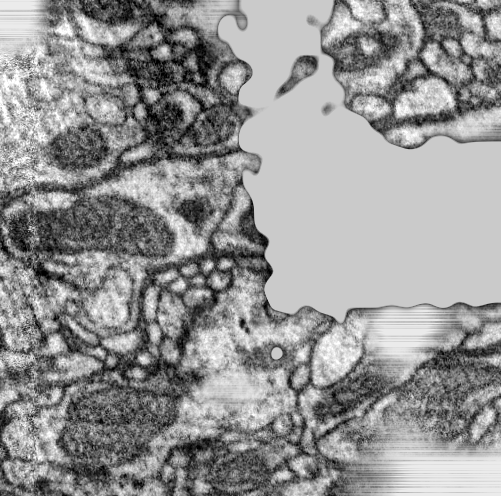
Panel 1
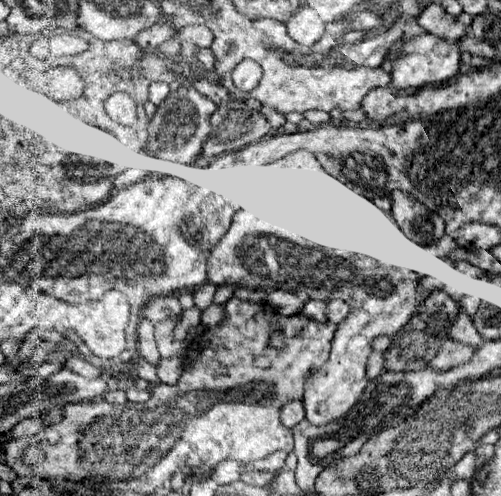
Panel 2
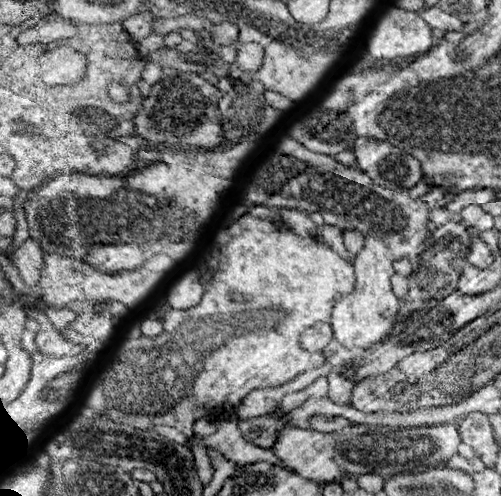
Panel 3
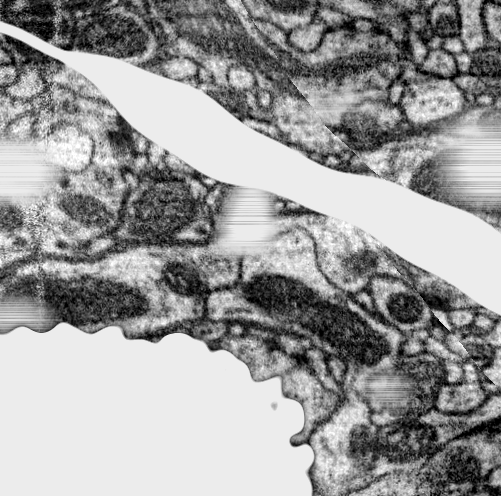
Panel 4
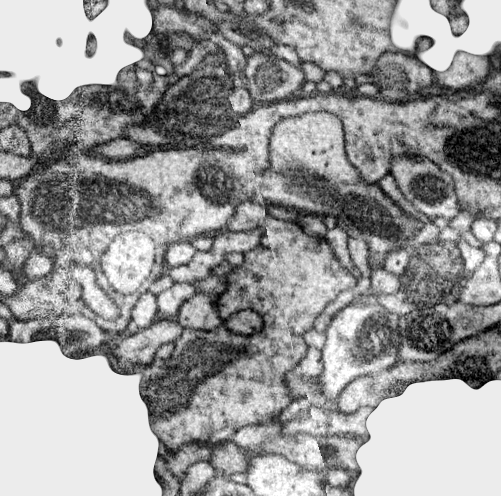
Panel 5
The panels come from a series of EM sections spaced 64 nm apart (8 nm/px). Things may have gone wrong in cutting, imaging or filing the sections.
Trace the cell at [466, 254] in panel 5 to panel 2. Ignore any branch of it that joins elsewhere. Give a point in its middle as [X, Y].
[464, 330]

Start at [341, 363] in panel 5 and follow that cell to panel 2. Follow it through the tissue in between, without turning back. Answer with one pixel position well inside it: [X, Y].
[267, 250]

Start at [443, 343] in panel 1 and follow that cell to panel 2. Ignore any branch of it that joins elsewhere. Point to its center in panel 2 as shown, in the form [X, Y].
[451, 354]

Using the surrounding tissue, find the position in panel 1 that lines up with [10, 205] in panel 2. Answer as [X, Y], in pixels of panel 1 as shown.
[8, 180]

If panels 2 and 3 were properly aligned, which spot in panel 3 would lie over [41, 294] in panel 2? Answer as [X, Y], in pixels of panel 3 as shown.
[85, 264]

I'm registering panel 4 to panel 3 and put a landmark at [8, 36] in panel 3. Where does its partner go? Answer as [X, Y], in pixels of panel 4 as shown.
[20, 109]

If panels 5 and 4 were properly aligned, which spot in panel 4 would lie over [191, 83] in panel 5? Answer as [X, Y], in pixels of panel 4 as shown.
[147, 185]

